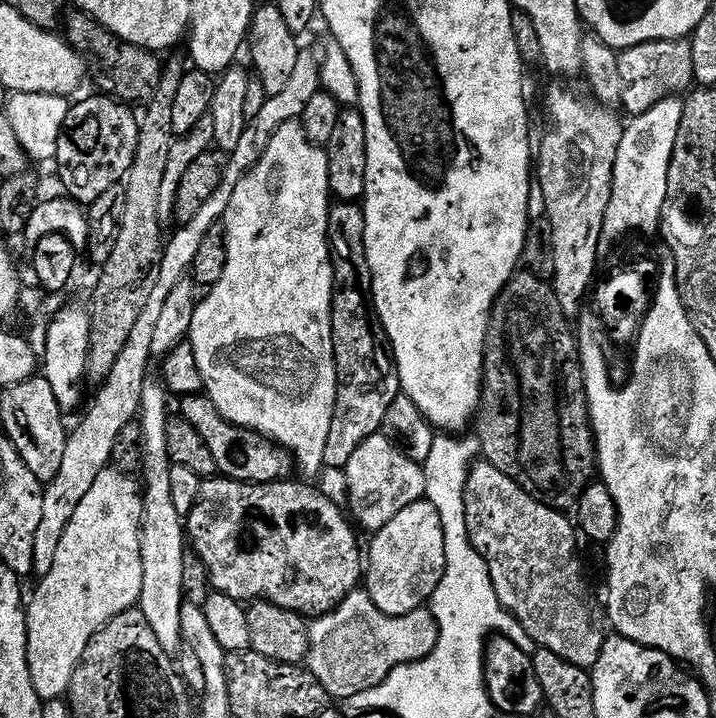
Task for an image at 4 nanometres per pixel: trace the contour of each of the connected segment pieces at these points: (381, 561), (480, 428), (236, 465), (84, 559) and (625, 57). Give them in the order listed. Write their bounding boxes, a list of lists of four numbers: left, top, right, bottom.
[[366,498,446,616],[474,270,598,510],[179,394,294,484],[26,467,144,701],[618,39,692,116]]

